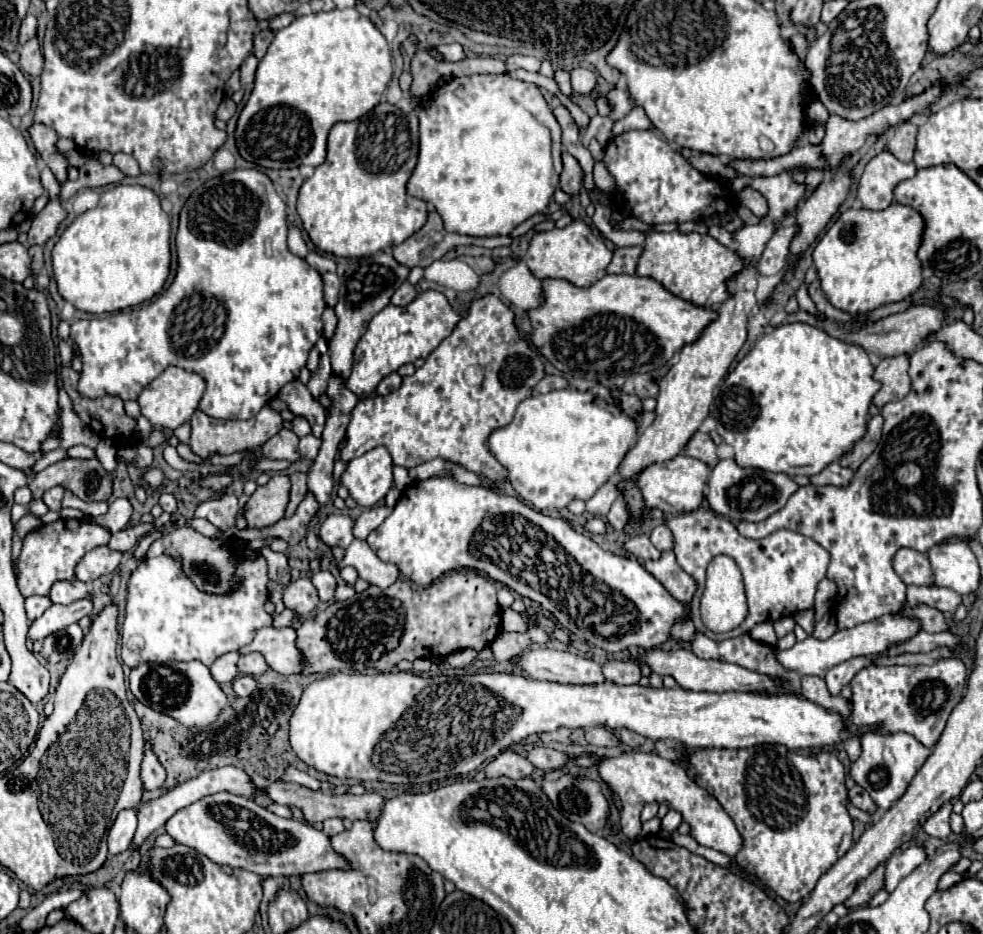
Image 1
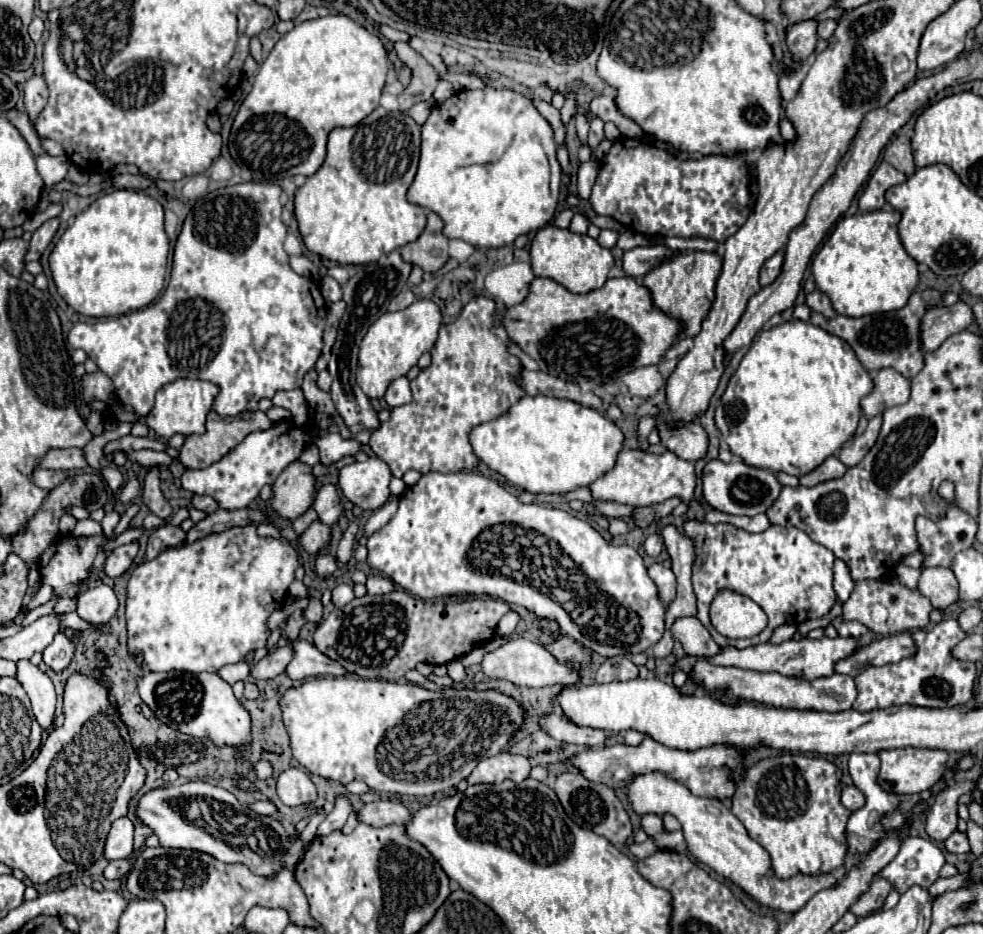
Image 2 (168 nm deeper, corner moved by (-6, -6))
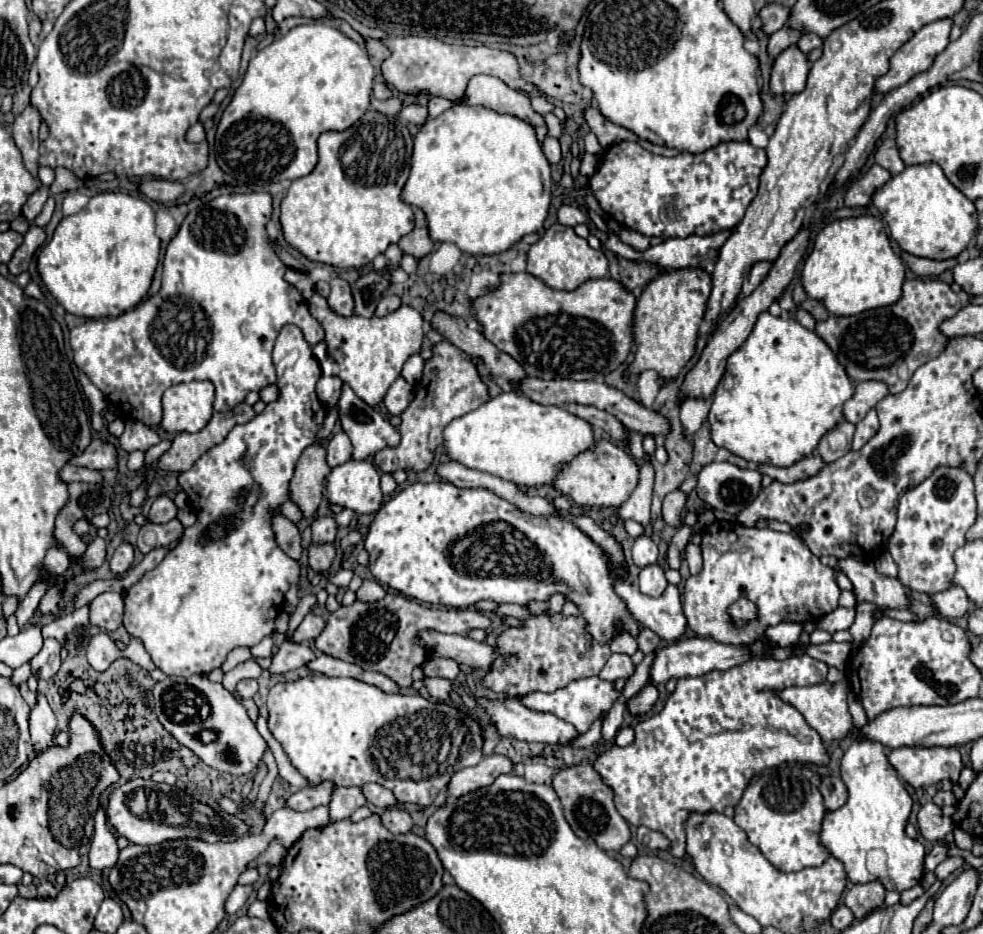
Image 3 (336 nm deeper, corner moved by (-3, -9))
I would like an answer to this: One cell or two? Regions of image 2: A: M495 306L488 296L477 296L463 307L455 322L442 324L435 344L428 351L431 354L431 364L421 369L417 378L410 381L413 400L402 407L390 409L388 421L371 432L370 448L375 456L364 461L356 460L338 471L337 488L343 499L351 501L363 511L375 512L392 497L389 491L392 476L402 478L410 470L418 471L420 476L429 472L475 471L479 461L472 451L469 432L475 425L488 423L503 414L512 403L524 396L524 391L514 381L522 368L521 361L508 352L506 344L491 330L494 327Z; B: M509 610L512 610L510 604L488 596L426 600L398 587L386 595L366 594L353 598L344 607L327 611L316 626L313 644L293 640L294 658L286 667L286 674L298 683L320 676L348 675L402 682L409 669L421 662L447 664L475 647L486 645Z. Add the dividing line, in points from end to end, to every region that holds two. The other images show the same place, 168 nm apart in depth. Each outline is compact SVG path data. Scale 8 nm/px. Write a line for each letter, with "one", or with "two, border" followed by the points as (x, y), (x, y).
A: two, border (375, 456), (378, 456), (386, 464), (392, 475)
B: two, border (313, 644), (338, 662), (349, 674)

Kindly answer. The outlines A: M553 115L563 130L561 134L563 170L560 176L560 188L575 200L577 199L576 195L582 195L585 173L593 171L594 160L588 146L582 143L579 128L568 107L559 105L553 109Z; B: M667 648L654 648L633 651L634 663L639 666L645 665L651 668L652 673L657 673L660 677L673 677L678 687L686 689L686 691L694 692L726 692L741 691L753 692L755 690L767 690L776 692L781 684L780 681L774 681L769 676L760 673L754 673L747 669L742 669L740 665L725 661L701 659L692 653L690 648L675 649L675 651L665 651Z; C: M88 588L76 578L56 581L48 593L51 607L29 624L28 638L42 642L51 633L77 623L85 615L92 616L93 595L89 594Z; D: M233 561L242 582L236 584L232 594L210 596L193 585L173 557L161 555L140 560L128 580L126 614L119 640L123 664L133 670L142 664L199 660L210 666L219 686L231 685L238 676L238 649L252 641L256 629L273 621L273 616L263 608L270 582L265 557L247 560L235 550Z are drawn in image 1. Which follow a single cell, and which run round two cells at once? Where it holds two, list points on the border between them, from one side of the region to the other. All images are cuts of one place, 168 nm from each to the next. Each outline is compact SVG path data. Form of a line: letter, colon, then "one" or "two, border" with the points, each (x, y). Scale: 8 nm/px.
A: two, border (563, 149), (579, 163), (585, 172)
B: one
C: two, border (88, 594), (66, 604), (52, 604)
D: two, border (237, 650), (224, 652), (209, 665)

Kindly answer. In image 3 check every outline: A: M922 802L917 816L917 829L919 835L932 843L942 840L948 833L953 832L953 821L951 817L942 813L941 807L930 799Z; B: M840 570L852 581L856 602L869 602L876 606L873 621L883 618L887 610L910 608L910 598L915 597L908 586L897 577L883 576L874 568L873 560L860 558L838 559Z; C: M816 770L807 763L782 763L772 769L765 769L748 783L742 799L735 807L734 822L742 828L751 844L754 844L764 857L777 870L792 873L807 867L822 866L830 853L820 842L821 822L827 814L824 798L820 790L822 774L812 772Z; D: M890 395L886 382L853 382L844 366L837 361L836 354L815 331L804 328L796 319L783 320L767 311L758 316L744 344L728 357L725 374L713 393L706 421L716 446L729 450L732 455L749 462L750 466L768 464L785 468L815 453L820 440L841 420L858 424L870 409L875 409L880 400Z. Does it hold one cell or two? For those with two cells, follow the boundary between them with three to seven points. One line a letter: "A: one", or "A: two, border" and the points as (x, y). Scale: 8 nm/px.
A: one
B: one
C: one
D: two, border (855, 383), (855, 392), (843, 404), (842, 413), (845, 419)

